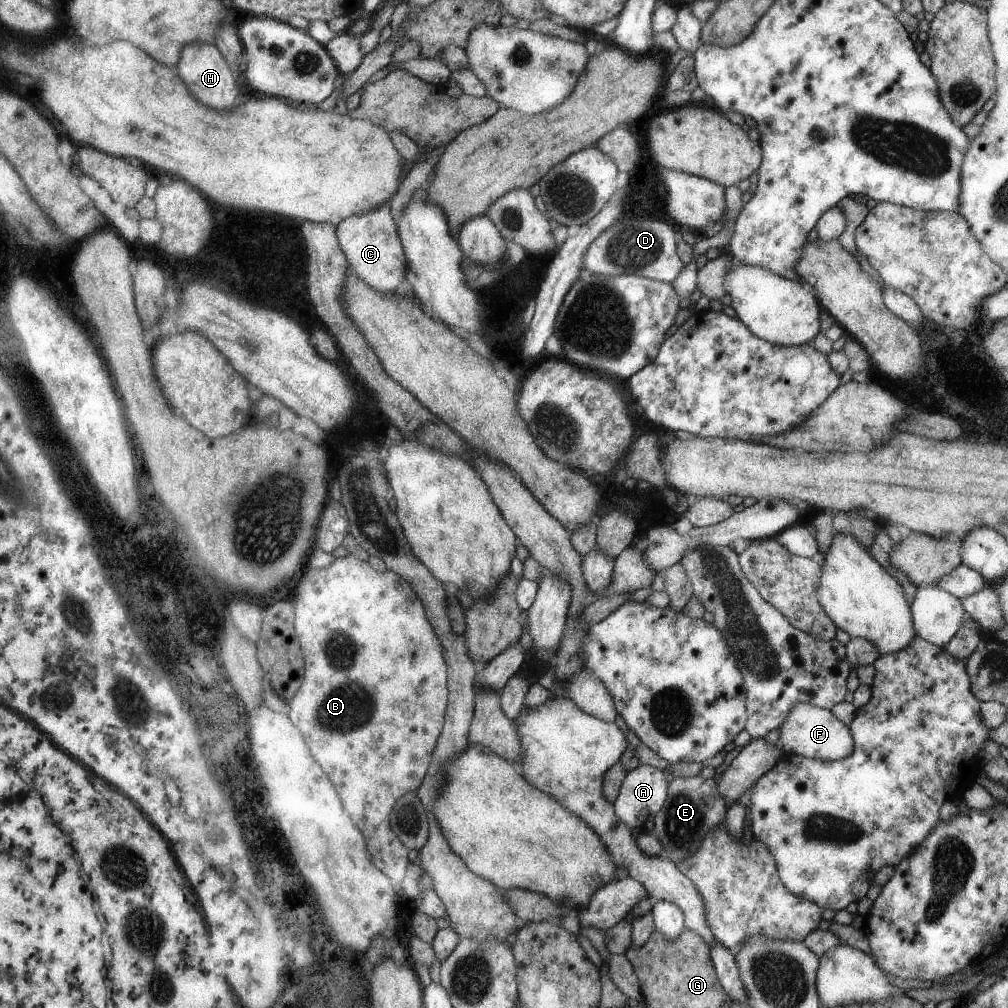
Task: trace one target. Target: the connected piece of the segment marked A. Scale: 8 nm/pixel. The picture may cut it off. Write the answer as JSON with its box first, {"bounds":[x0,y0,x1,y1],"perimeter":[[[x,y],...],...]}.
{"bounds":[613,765,668,834],"perimeter":[[[638,765],[625,774],[618,796],[613,802],[614,812],[634,834],[653,830],[654,818],[668,798],[668,786],[663,770],[650,765]]]}

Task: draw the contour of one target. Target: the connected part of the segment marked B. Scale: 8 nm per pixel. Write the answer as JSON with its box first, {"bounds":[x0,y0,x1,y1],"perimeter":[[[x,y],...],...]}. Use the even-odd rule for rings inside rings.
{"bounds":[285,553,450,883],"perimeter":[[[351,553],[344,558],[336,559],[328,567],[308,570],[298,582],[295,598],[294,628],[305,658],[305,679],[294,698],[288,701],[285,710],[290,714],[292,722],[304,734],[304,740],[312,750],[312,758],[316,758],[316,762],[324,766],[328,778],[336,782],[336,790],[340,790],[340,798],[344,798],[344,808],[348,810],[348,814],[352,814],[352,818],[356,818],[356,826],[364,830],[364,838],[368,838],[367,851],[375,866],[388,875],[388,878],[399,883],[406,876],[406,868],[412,854],[393,833],[389,817],[400,798],[406,796],[408,792],[414,792],[416,788],[420,788],[420,784],[423,784],[424,774],[428,774],[428,769],[431,768],[432,754],[435,753],[439,741],[440,728],[444,726],[444,710],[448,708],[450,688],[446,652],[443,650],[442,640],[435,633],[435,628],[427,617],[423,600],[400,574],[396,574],[396,571],[390,568],[384,572],[377,571],[368,560],[361,560]]]}

